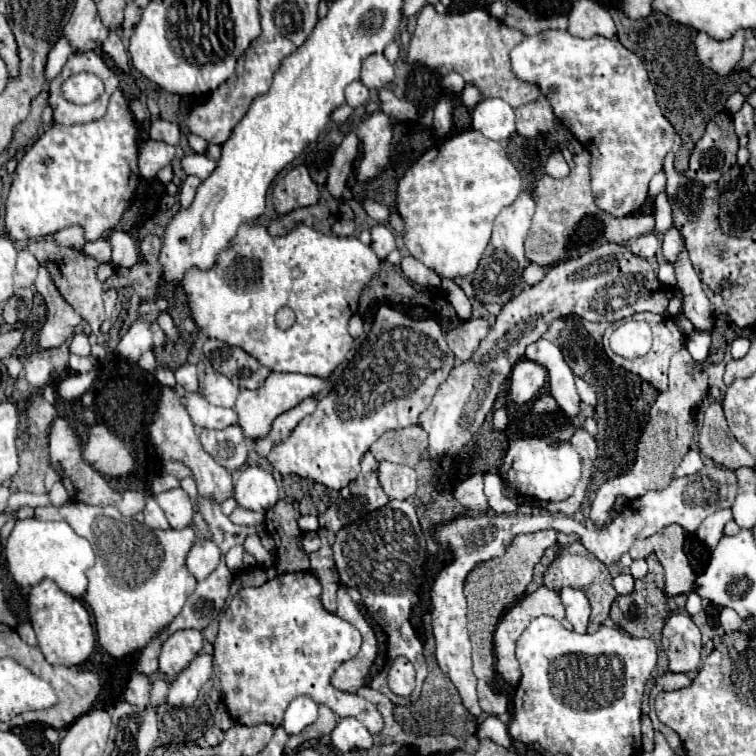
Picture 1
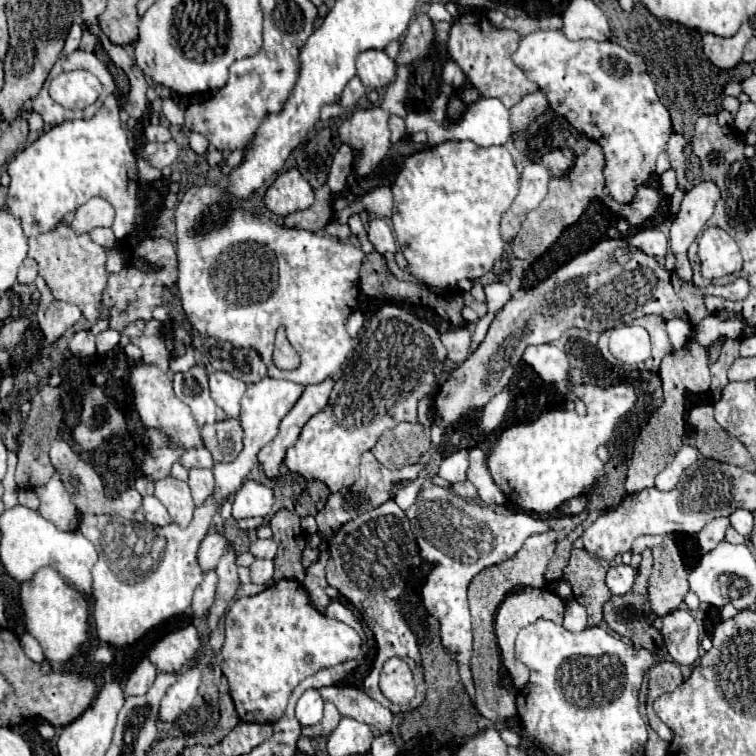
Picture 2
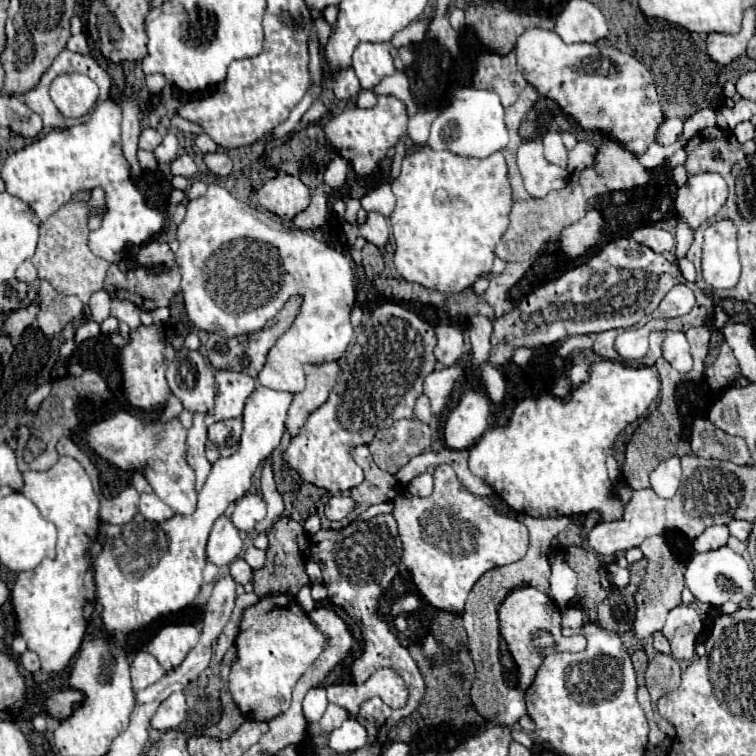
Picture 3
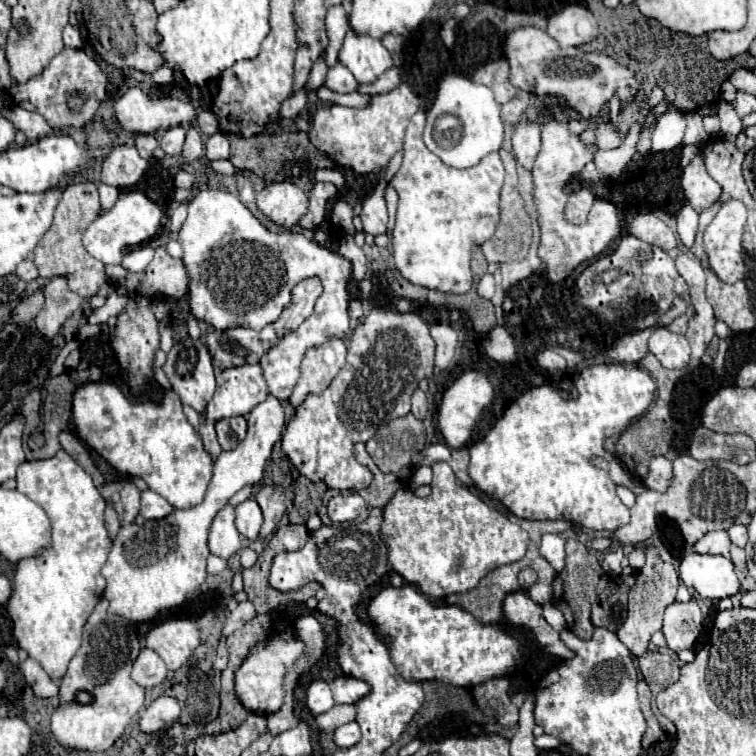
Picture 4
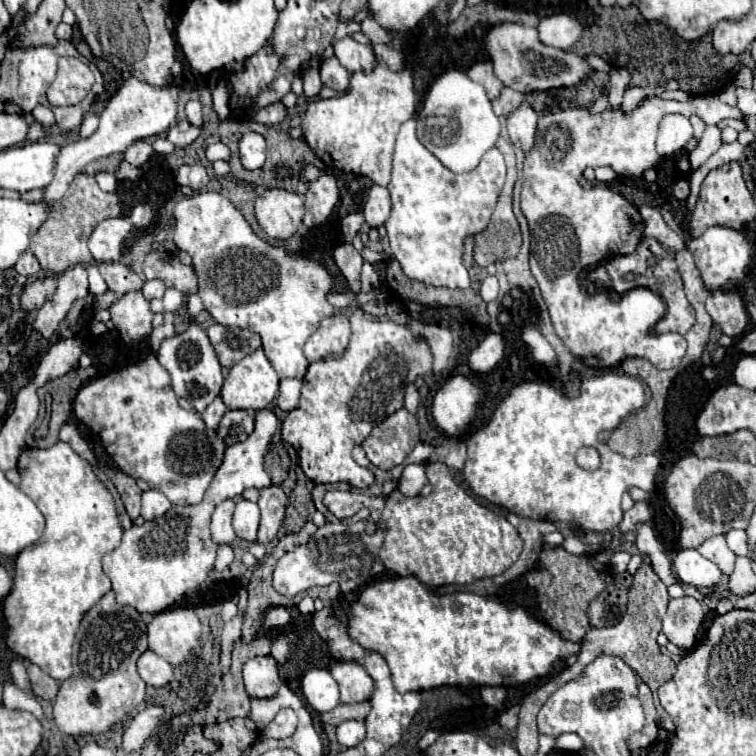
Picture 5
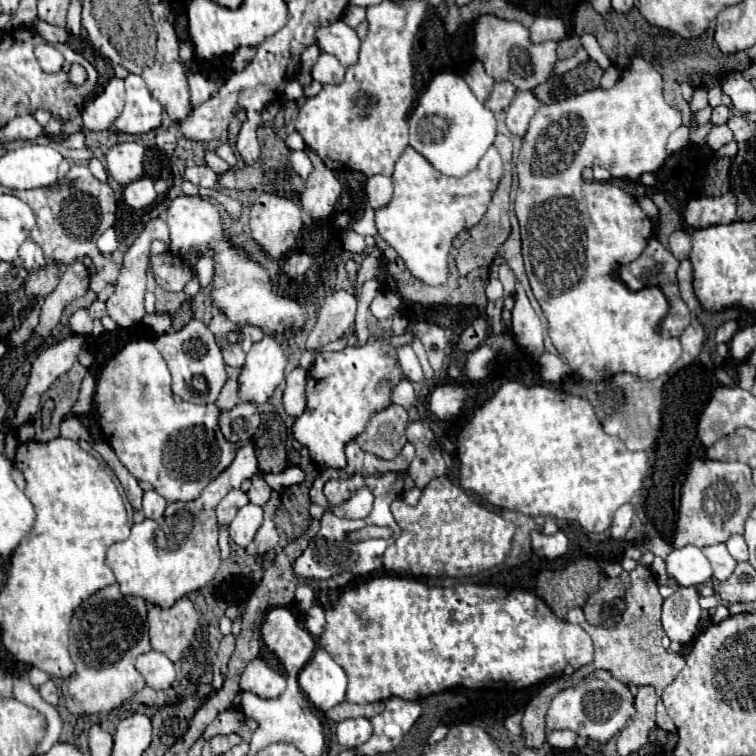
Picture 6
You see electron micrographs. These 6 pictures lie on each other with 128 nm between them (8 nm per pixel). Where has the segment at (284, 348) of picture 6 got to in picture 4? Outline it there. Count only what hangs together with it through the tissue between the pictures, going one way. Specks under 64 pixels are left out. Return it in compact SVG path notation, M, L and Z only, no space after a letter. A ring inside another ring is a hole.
M244 364L228 368L218 374L218 388L214 398L208 402L204 416L218 422L228 416L244 416L254 406L268 398L270 390L264 380L260 364Z

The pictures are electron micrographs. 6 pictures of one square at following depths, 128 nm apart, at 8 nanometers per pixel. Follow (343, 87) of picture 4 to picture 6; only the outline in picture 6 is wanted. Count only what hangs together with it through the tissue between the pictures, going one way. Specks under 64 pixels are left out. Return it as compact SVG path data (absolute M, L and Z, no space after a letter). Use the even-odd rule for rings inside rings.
M322 52L312 68L312 78L320 84L340 84L344 80L344 66L336 56Z

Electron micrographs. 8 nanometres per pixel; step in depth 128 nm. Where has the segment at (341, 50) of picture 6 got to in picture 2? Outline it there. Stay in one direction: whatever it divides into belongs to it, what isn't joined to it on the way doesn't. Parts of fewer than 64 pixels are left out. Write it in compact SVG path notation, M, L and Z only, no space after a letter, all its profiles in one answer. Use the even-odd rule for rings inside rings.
M364 50L356 56L356 68L366 88L384 88L394 80L396 64L384 50Z

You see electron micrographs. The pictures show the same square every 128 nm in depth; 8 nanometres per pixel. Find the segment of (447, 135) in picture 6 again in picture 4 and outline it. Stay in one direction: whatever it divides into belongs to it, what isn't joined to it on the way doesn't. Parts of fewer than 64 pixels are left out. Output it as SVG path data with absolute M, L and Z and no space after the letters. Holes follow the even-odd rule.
M448 74L440 80L432 108L426 112L424 144L452 168L472 168L486 154L502 148L504 126L500 120L500 104L488 86L474 84L466 76ZM442 118L442 124L436 122Z

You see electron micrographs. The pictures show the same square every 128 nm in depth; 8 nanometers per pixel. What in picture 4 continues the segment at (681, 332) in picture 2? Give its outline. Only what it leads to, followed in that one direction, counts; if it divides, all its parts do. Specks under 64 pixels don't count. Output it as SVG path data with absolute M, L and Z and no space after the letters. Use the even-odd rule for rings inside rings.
M656 330L648 340L648 350L660 360L666 368L682 368L690 360L690 344L682 334L670 330Z

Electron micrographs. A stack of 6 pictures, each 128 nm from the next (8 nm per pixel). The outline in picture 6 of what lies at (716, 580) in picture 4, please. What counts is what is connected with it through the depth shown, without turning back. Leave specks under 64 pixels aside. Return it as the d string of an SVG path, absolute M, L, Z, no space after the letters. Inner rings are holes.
M684 546L668 554L666 572L678 586L696 586L704 584L712 576L708 558L696 546Z

